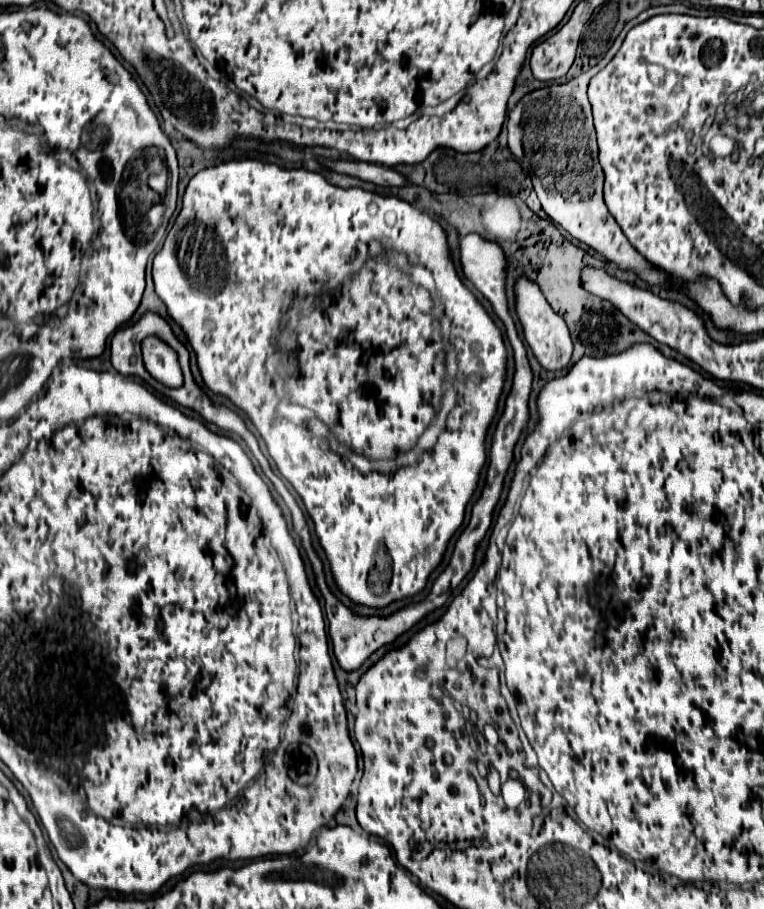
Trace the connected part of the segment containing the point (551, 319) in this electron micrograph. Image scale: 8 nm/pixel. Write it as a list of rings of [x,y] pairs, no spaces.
[[[526,277],[518,279],[518,283],[516,283],[516,313],[524,327],[524,337],[530,345],[530,349],[534,351],[536,359],[540,361],[540,365],[546,371],[560,371],[560,369],[568,367],[568,363],[572,359],[572,349],[574,349],[568,325],[564,323],[564,319],[560,315],[556,315],[552,311],[552,307],[544,299],[542,291],[536,287],[536,283],[528,281]]]

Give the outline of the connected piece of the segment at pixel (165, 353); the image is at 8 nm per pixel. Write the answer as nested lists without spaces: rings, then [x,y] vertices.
[[[156,337],[144,339],[142,355],[144,355],[144,365],[146,365],[148,373],[156,381],[160,381],[166,387],[182,385],[178,357],[176,357],[176,353],[172,353],[172,349],[168,349],[168,345],[164,345],[164,341],[160,341]]]

